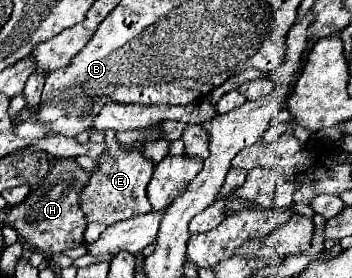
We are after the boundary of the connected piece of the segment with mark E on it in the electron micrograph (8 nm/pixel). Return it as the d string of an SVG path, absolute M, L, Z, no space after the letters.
M105 130L105 152L95 158L97 168L89 172L89 182L81 190L81 210L87 218L87 230L83 234L85 244L95 242L107 226L113 226L119 220L127 220L135 214L147 214L151 212L151 204L147 200L147 184L153 174L153 162L143 156L143 148L127 148L117 140L115 130Z

